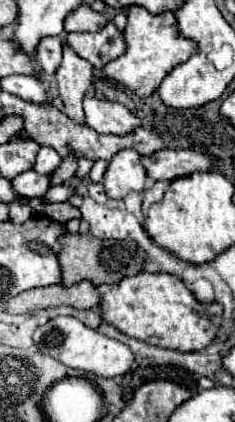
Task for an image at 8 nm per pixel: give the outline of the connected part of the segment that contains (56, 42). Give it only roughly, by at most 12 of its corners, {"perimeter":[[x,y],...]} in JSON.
{"perimeter":[[62,37],[38,43],[34,61],[48,75],[62,59]]}

